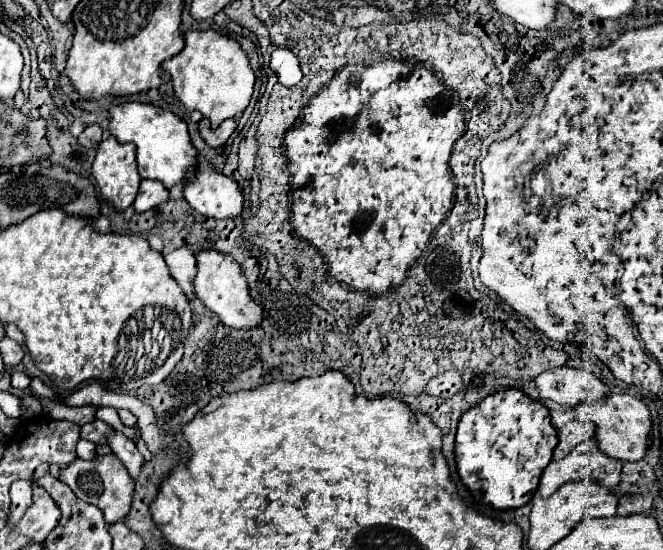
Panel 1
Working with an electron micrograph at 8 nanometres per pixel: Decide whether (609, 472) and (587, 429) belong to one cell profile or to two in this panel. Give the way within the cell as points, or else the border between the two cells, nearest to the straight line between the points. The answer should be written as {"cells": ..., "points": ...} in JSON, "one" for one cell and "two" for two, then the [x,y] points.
{"cells":"two","points":[[552,460],[560,461],[561,459],[563,459],[563,457],[566,457],[577,445],[579,445],[579,443],[589,440],[591,437],[595,436]]}

